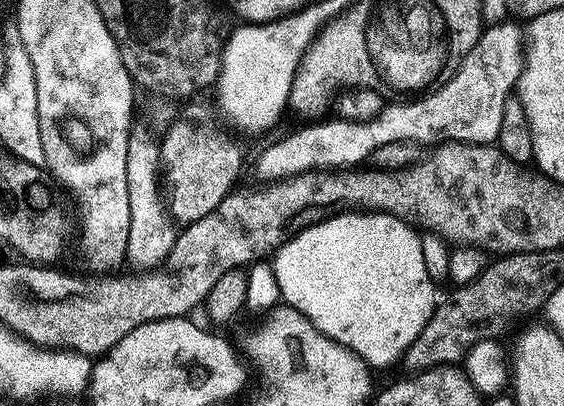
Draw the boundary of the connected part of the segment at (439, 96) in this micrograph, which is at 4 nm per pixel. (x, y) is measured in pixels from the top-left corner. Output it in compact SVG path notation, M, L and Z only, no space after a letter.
M512 19L489 24L481 32L478 43L474 43L470 55L455 66L452 78L425 92L421 101L404 99L401 105L387 104L383 113L370 121L320 119L305 124L305 129L266 146L256 161L257 171L272 177L297 171L360 167L378 147L382 147L382 143L395 141L414 141L420 147L435 147L445 141L493 144L502 127L502 107L506 99L513 96L524 66L522 29L515 24L519 25Z

